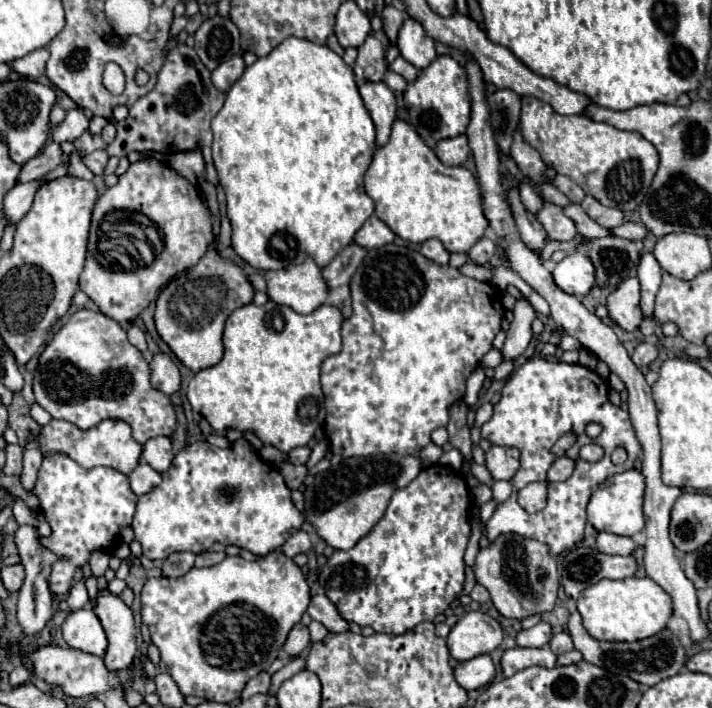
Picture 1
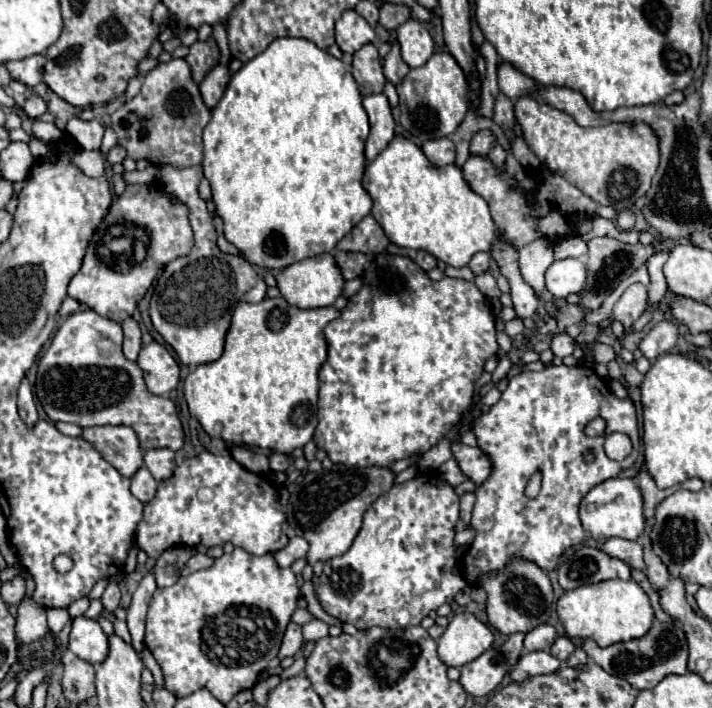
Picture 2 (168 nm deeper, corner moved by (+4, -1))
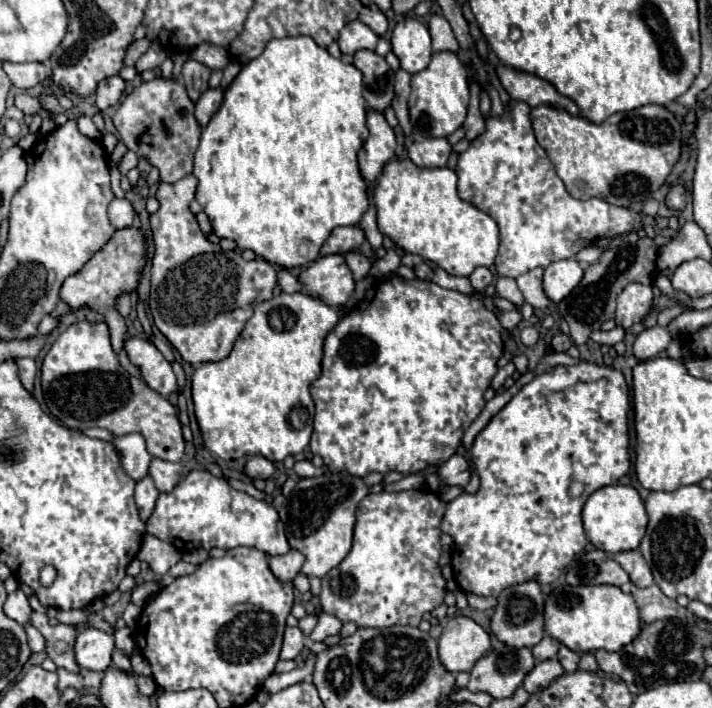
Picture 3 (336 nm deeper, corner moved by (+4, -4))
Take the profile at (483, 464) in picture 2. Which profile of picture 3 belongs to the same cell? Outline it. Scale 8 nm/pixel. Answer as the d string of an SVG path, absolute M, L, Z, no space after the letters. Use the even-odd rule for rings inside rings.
M452 455L442 467L438 467L438 477L442 479L444 485L456 485L456 487L466 487L470 481L470 471L468 471L468 463L462 455Z

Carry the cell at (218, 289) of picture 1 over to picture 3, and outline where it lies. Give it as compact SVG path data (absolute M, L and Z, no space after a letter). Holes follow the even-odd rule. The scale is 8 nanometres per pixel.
M186 175L176 183L160 183L156 199L160 209L150 215L154 233L154 257L152 257L152 287L150 287L150 311L156 327L178 349L182 359L190 365L202 365L206 361L222 361L234 347L234 341L242 333L246 321L254 313L254 307L266 299L272 299L272 289L278 283L278 271L264 259L244 261L236 251L222 251L220 245L210 243L190 211L190 201L196 191L196 177Z

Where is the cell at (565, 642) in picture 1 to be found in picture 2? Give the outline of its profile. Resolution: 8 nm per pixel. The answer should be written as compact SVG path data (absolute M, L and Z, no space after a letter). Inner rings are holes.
M560 636L560 638L556 638L556 642L552 644L550 654L552 654L554 658L558 658L560 662L566 662L566 658L574 652L574 648L576 648L576 646L570 642L568 636Z

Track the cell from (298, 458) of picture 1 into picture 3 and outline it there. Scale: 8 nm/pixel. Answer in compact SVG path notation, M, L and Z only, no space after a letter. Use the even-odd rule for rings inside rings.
M248 457L246 465L244 465L244 475L252 477L252 479L268 479L274 471L276 471L274 463L264 457Z

